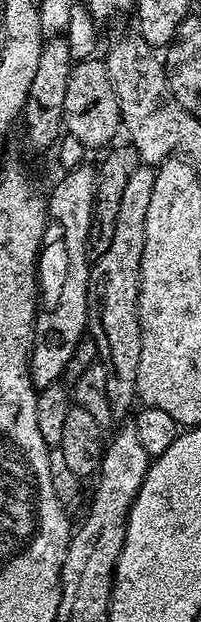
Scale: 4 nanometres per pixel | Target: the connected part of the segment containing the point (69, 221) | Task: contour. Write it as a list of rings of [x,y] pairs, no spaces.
[[[89,165],[71,167],[66,175],[46,199],[46,228],[42,238],[42,249],[38,253],[38,315],[34,319],[34,344],[30,350],[30,376],[35,388],[41,389],[59,382],[65,376],[68,357],[72,357],[72,349],[87,334],[86,314],[88,313],[88,285],[90,284],[90,268],[88,252],[90,250],[90,226],[92,225],[92,209],[96,194],[95,168]]]

